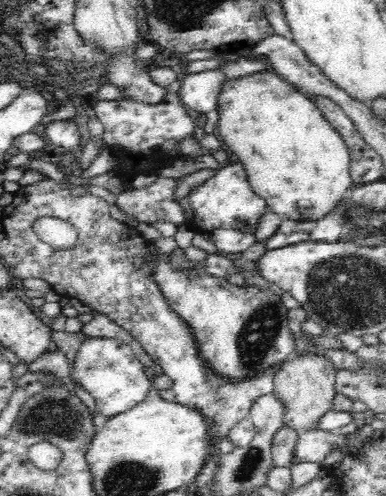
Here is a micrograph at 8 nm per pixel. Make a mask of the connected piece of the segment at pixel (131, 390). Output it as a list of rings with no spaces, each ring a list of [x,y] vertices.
[[[88,336],[79,347],[72,377],[76,379],[96,403],[100,417],[112,419],[139,404],[152,391],[147,379],[147,369],[139,362],[128,345],[114,338]]]

